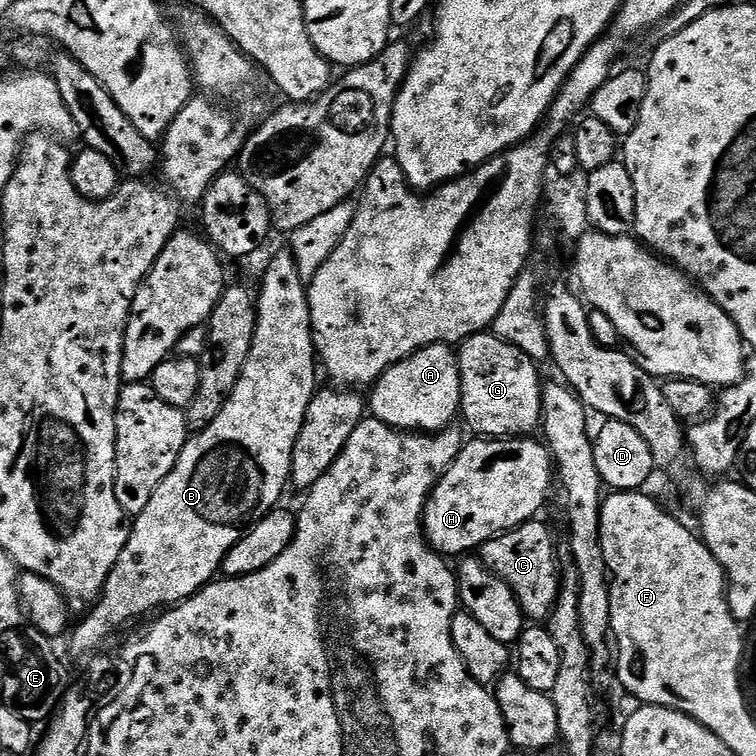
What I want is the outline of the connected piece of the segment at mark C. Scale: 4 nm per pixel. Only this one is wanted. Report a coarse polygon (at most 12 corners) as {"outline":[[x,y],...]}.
{"outline":[[540,518],[488,540],[478,556],[529,621],[547,621],[562,568]]}

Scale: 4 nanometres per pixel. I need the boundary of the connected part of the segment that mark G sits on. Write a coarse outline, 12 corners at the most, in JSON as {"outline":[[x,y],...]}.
{"outline":[[488,330],[458,348],[477,437],[540,428],[537,361]]}

